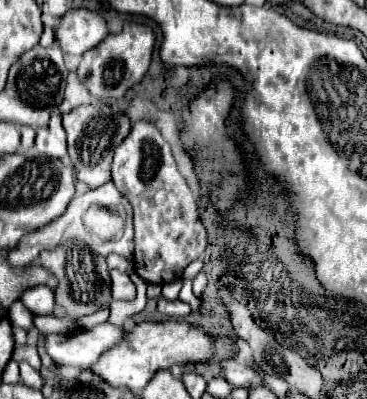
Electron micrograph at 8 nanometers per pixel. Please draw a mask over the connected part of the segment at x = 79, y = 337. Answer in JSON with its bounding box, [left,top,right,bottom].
[46,321,128,369]

